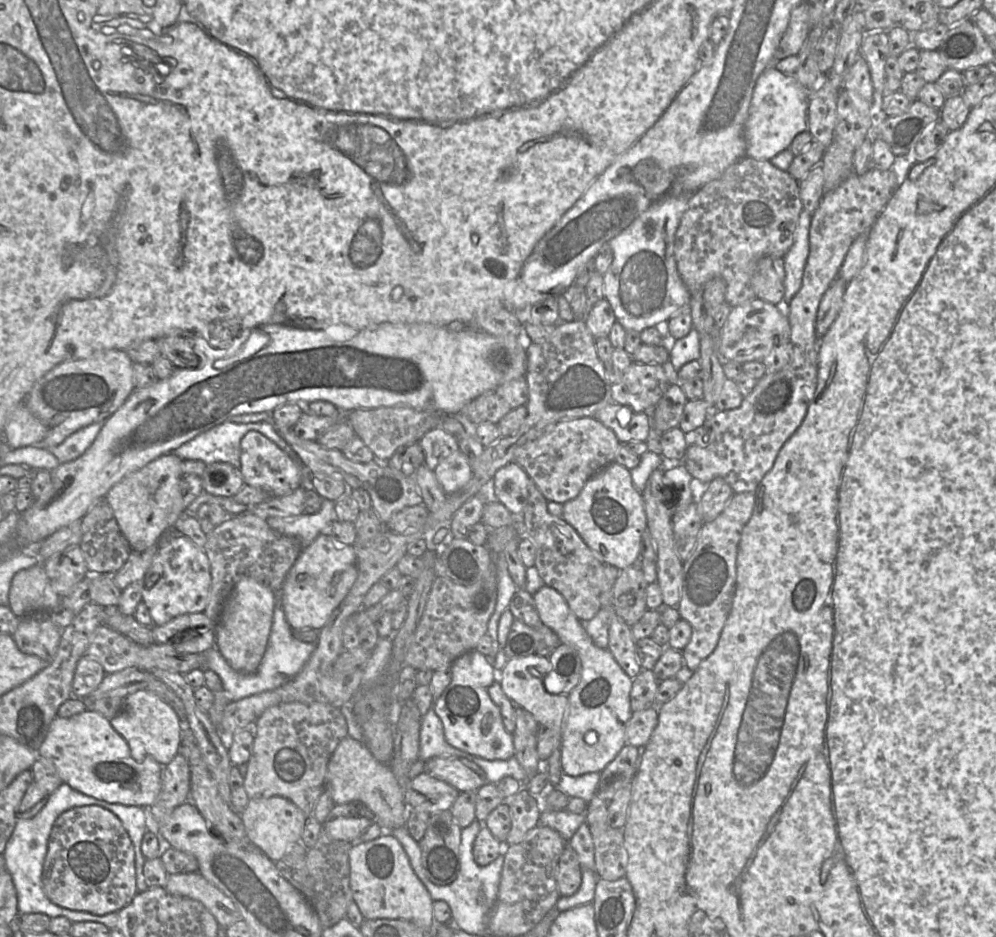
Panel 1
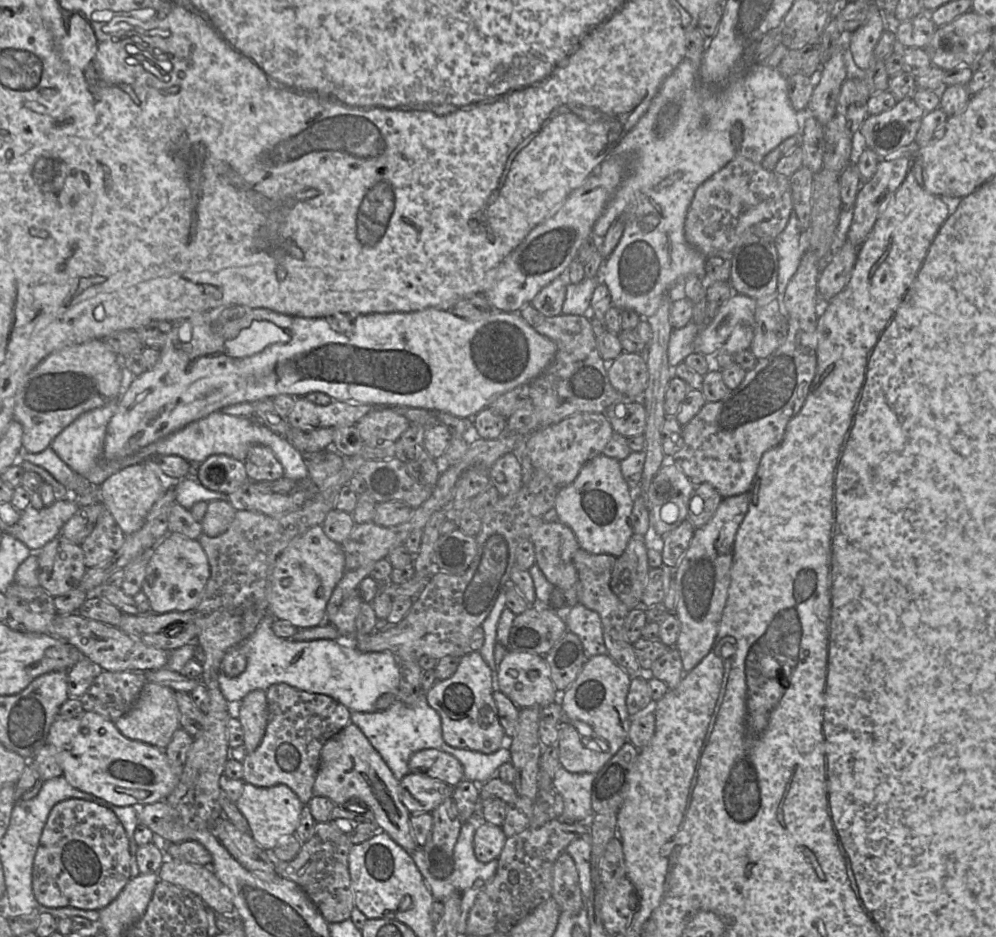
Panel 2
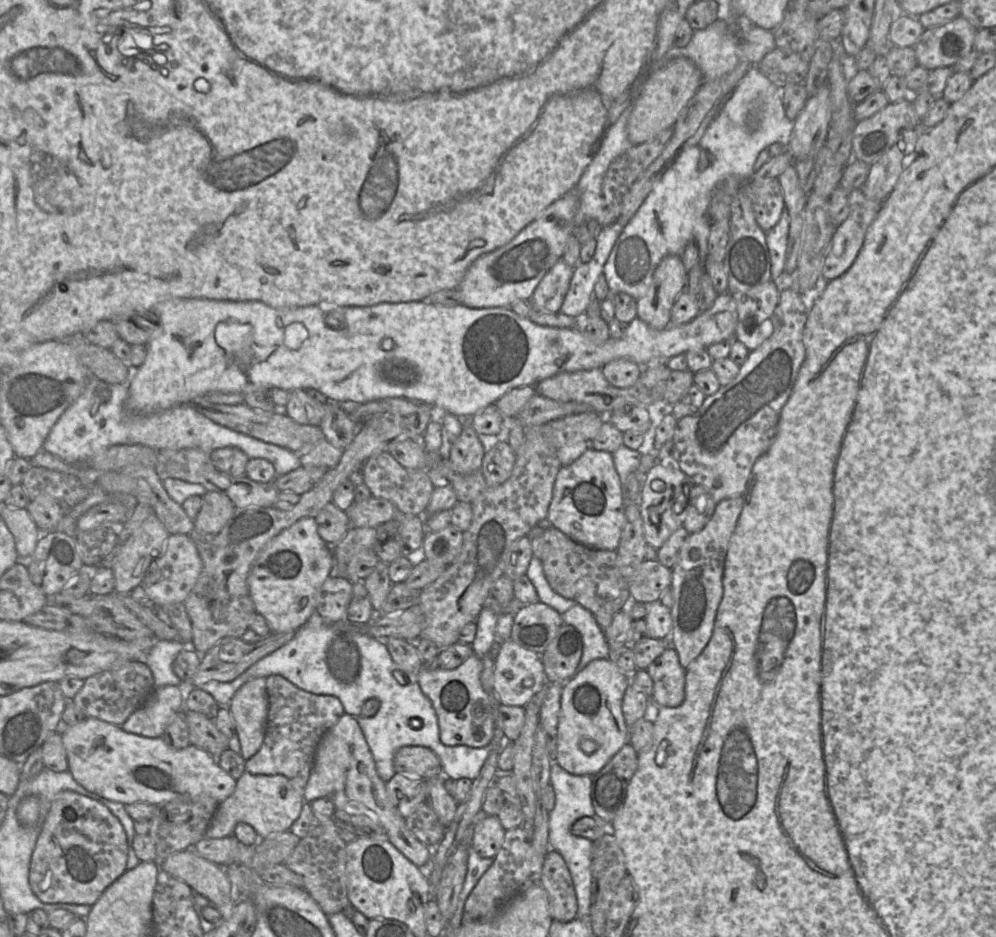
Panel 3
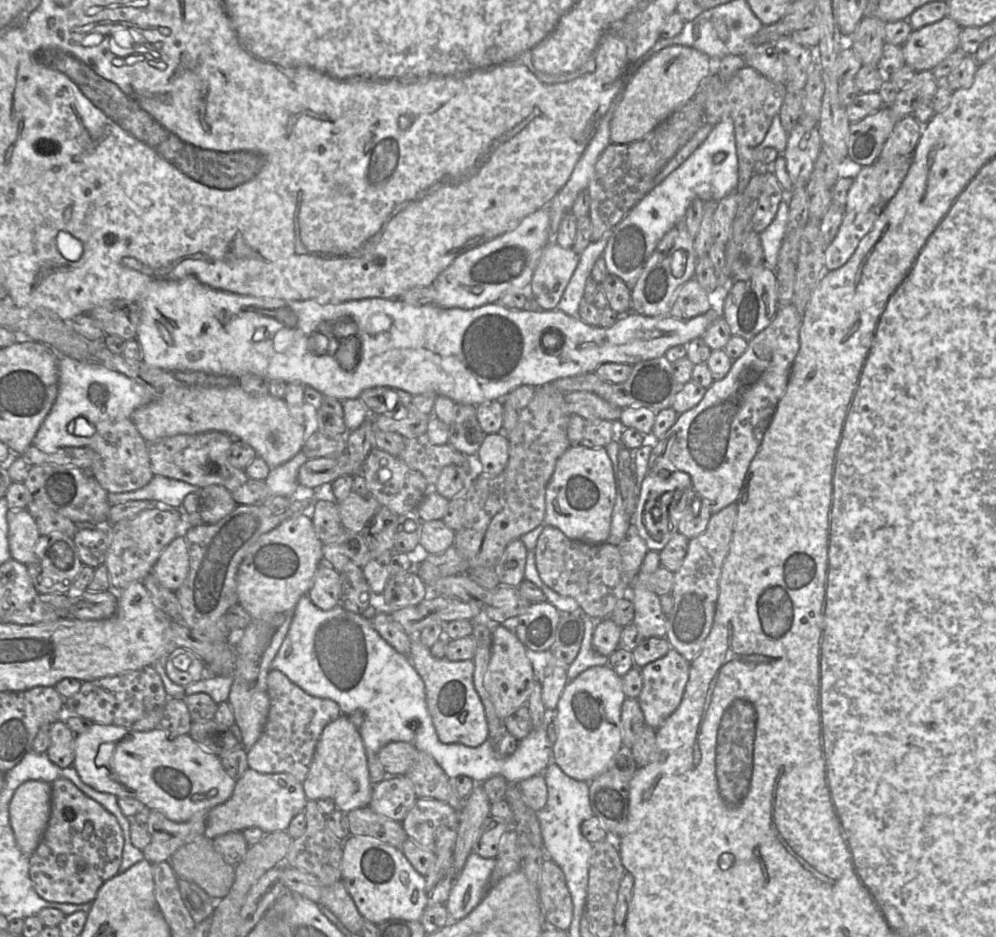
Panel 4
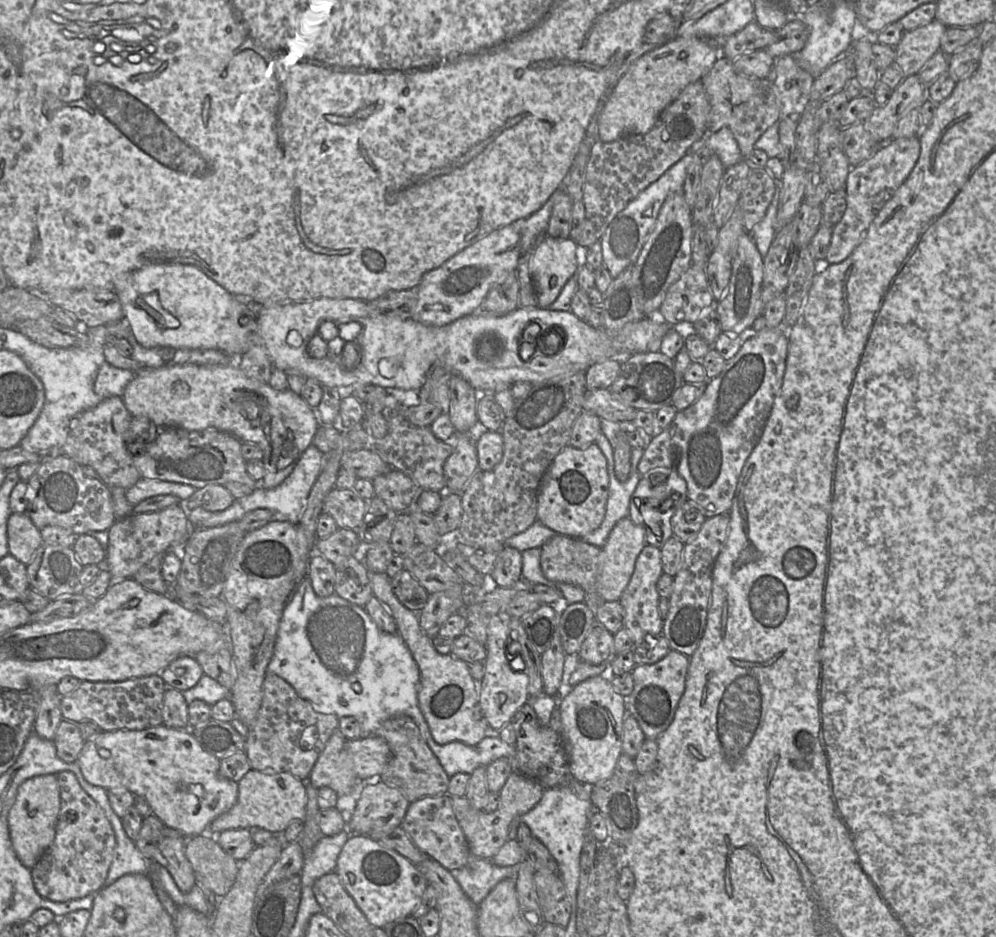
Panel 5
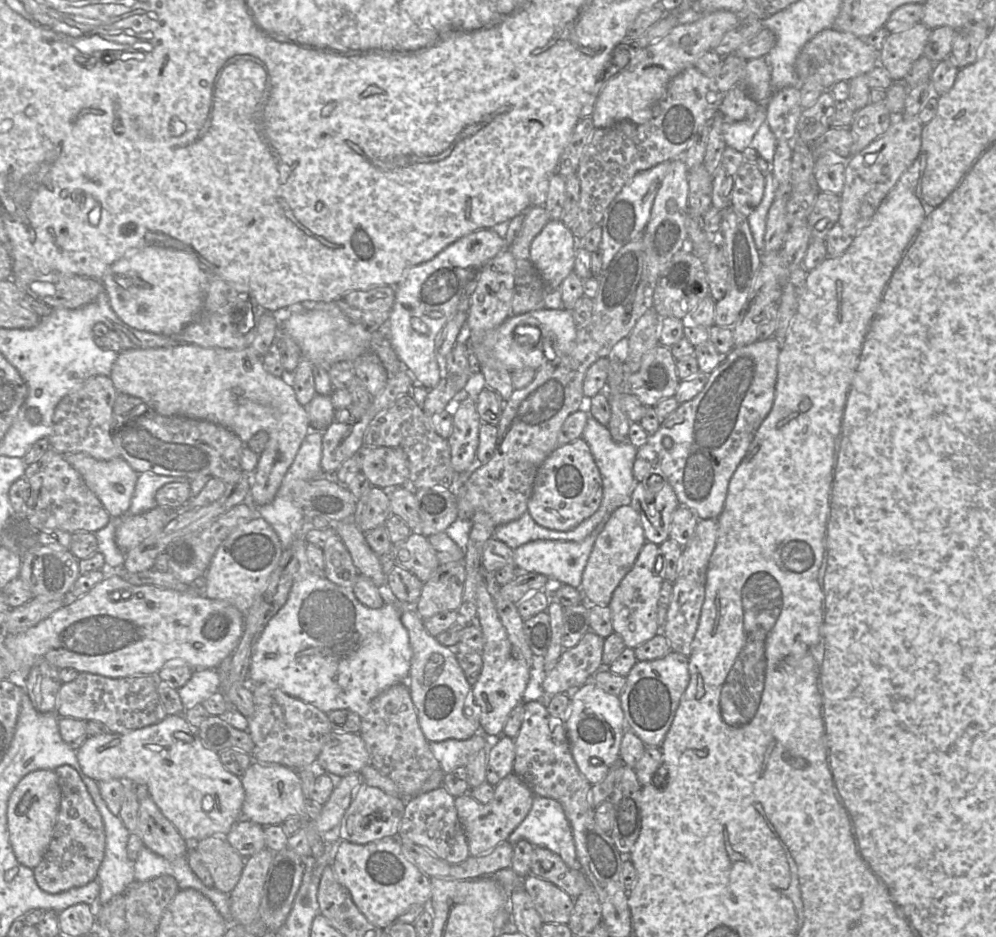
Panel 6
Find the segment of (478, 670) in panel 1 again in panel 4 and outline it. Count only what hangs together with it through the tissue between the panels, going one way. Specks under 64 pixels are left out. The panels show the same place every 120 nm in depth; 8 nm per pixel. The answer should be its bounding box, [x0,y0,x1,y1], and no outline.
[409,635,489,747]

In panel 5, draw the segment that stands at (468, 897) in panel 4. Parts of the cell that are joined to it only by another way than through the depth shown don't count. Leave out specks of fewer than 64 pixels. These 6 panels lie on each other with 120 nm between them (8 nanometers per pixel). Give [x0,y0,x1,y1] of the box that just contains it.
[451,855,518,905]

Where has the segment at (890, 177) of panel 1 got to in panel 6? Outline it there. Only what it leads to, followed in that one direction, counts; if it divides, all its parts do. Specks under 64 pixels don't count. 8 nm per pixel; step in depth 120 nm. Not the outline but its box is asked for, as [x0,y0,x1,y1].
[633,337,782,520]

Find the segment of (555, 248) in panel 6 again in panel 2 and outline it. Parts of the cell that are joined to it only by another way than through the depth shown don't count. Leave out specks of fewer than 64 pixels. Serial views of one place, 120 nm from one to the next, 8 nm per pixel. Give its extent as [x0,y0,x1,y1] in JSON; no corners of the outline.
[531,271,568,317]

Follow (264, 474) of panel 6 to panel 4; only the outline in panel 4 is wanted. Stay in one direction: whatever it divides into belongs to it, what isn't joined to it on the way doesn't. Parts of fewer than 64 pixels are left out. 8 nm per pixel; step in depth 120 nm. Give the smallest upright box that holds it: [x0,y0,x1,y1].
[131,385,306,469]

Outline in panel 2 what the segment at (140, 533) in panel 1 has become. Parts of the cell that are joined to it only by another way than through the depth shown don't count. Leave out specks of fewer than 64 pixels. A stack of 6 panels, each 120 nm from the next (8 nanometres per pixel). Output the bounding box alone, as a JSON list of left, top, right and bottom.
[98,460,172,535]

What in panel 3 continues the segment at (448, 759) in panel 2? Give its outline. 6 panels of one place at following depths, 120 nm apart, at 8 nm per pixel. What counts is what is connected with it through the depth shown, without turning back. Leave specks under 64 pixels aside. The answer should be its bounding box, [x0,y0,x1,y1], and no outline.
[394,746,442,780]

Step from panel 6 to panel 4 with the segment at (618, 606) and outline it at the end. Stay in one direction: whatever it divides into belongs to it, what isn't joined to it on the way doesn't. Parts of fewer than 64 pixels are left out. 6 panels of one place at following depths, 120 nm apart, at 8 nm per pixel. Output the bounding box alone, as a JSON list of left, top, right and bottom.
[627,550,667,639]

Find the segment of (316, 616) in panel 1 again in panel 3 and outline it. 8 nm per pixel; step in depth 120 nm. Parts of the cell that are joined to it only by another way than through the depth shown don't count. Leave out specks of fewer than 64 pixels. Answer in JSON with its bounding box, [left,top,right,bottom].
[247,517,333,633]

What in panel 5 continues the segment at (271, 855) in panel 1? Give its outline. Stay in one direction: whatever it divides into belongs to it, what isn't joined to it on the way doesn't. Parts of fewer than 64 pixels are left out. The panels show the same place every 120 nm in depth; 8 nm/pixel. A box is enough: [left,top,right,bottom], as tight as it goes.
[210,769,307,834]

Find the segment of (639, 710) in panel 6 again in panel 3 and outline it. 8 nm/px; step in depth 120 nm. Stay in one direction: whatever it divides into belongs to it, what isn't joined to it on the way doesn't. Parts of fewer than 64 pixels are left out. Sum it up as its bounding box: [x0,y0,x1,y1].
[646,645,685,710]

